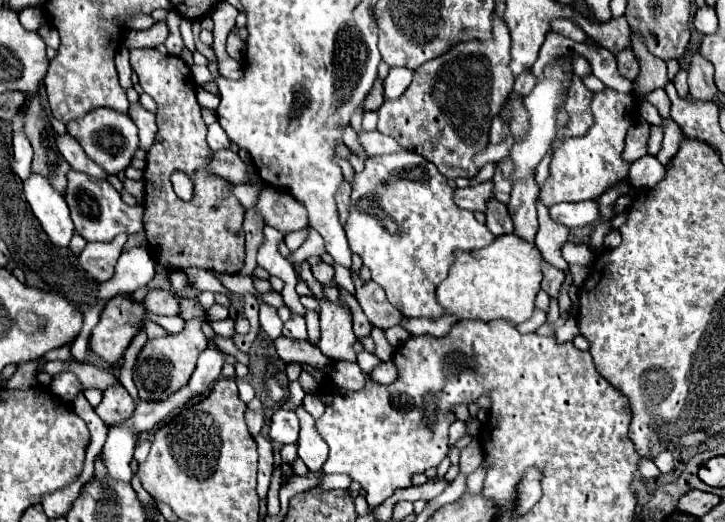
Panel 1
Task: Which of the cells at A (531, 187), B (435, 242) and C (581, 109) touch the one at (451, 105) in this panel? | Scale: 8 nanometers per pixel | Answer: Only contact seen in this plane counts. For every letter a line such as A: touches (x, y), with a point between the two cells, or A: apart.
A: apart
B: touches (436, 167)
C: apart

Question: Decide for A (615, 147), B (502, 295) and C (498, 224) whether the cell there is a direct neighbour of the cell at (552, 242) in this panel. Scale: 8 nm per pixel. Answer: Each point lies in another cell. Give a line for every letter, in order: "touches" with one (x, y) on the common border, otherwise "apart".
A: touches (543, 202)
B: touches (539, 250)
C: apart

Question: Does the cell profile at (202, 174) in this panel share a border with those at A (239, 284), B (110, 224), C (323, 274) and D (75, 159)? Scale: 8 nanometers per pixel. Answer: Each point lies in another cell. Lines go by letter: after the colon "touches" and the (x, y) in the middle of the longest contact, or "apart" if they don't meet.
A: touches (221, 273)
B: touches (142, 215)
C: apart
D: apart

